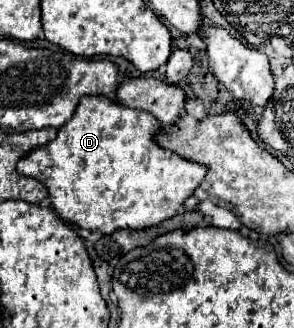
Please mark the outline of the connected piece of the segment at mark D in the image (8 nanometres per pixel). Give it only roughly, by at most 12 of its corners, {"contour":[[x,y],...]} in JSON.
{"contour":[[83,97],[17,163],[59,217],[147,229],[205,179],[165,127]]}

